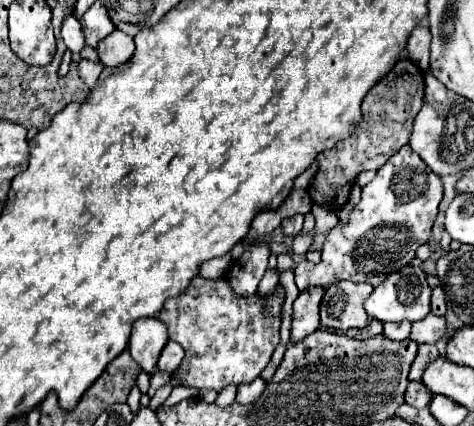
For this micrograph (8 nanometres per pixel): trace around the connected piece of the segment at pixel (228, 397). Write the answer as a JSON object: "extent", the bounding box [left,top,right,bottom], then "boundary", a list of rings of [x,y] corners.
{"extent":[216,386,236,406],"boundary":[[[228,386],[228,388],[224,388],[220,394],[218,394],[218,398],[216,398],[216,404],[218,406],[232,406],[234,404],[234,396],[236,396],[236,386]]]}

